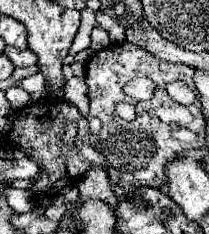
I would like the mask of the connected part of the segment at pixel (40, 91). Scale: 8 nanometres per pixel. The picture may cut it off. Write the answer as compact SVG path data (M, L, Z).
M35 73L23 81L19 81L19 87L25 89L31 97L31 105L35 105L37 101L41 103L43 99L47 99L47 91L45 91L45 79L41 73Z

